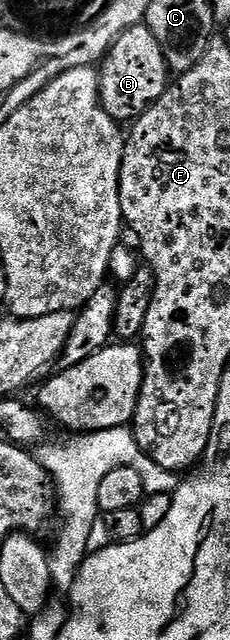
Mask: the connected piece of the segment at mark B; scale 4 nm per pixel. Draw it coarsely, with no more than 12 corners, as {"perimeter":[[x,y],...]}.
{"perimeter":[[150,28],[122,32],[98,70],[100,102],[121,124],[168,91]]}

